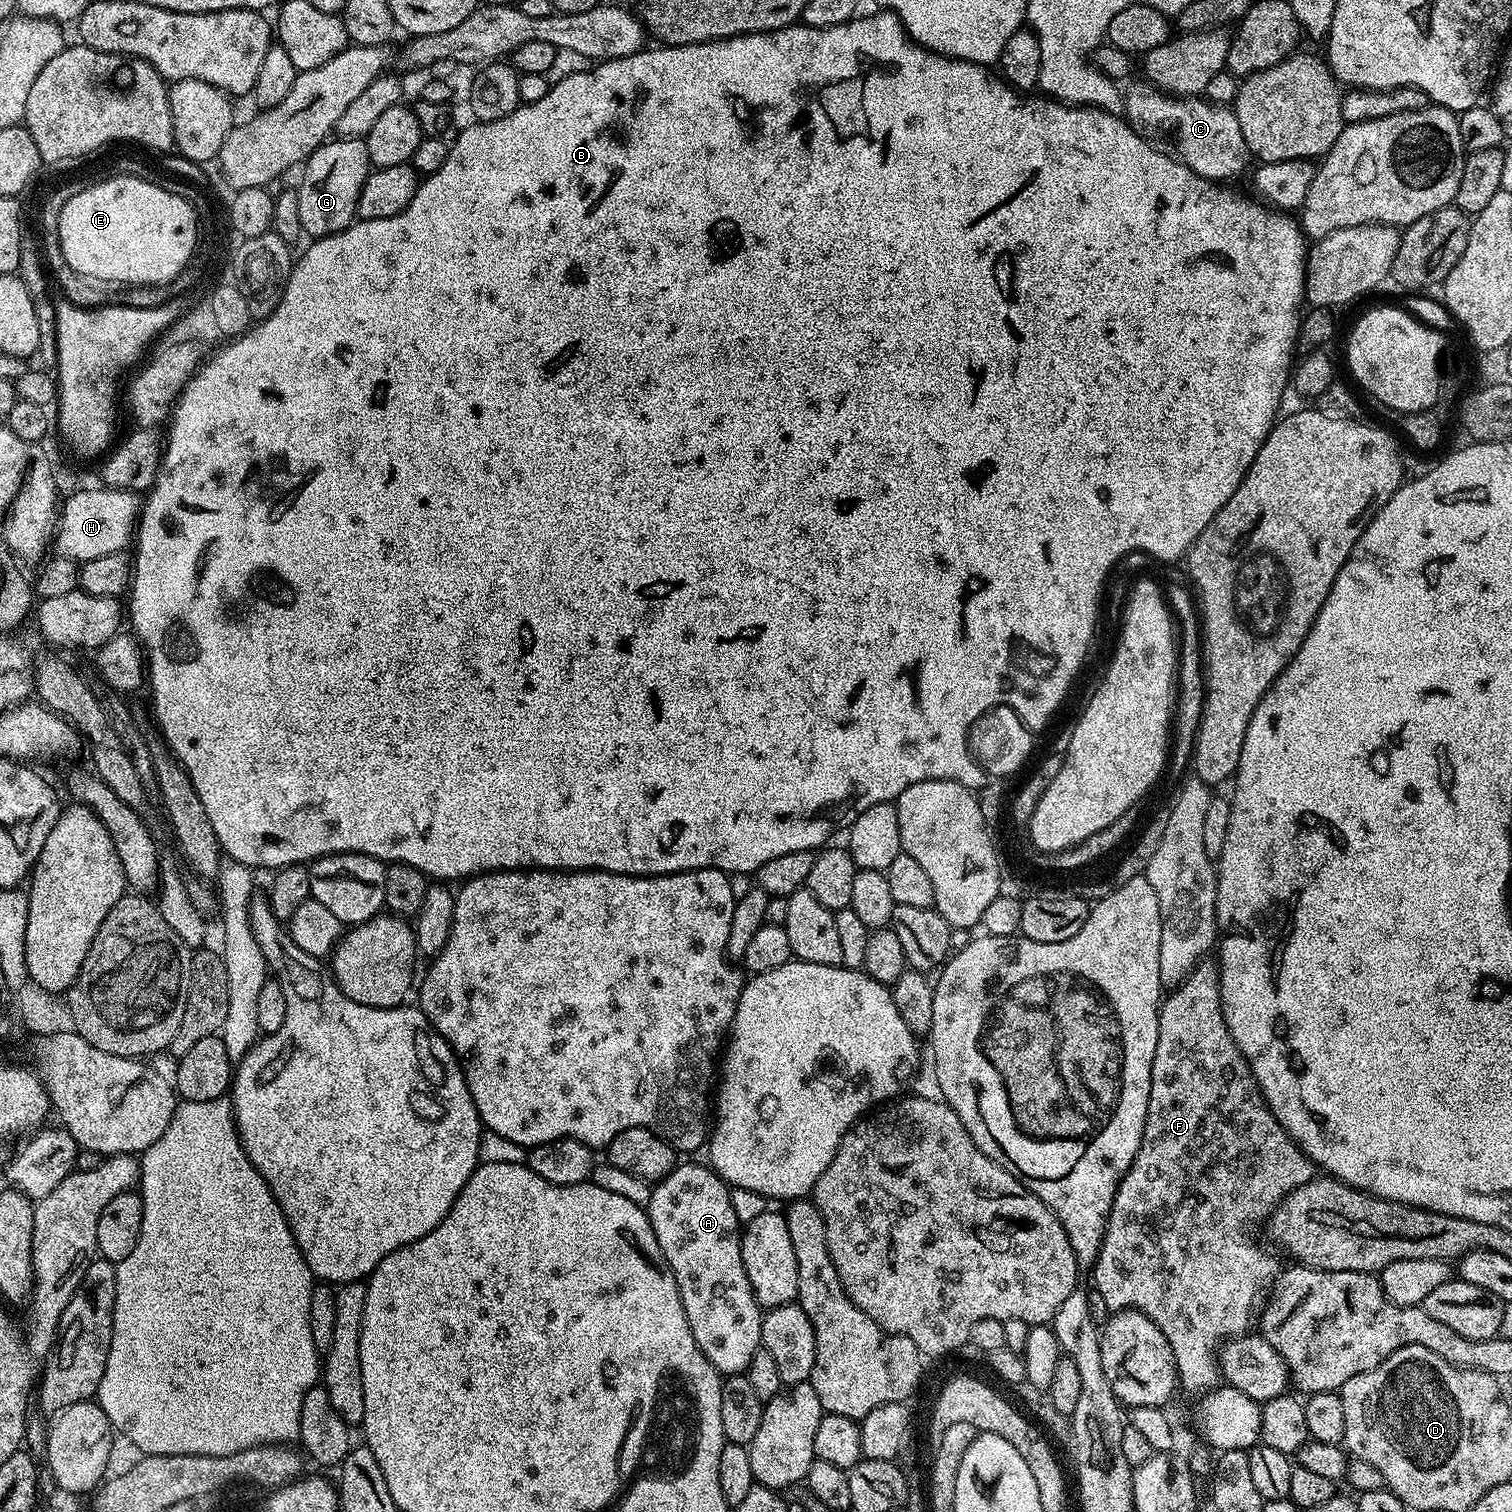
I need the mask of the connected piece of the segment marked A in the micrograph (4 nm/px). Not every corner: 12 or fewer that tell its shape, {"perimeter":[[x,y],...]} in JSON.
{"perimeter":[[707,1163],[655,1181],[648,1221],[694,1340],[747,1373],[762,1307],[729,1185]]}

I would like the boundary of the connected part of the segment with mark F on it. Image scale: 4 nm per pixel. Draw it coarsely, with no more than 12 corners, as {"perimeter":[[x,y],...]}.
{"perimeter":[[1163,997],[1142,1142],[1090,1272],[1179,1387],[1276,1283],[1256,1244],[1312,1159],[1224,1021]]}

